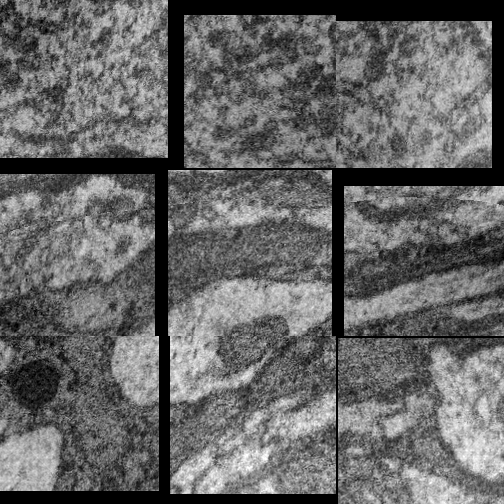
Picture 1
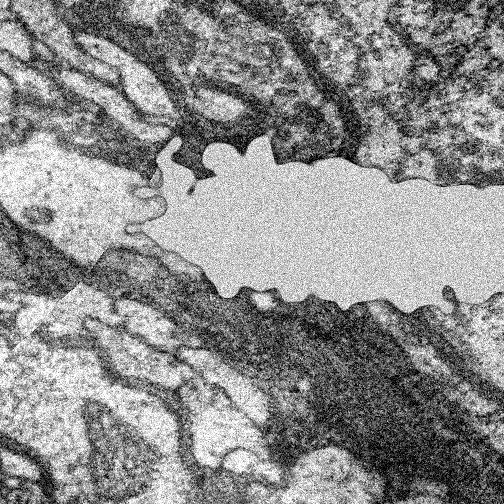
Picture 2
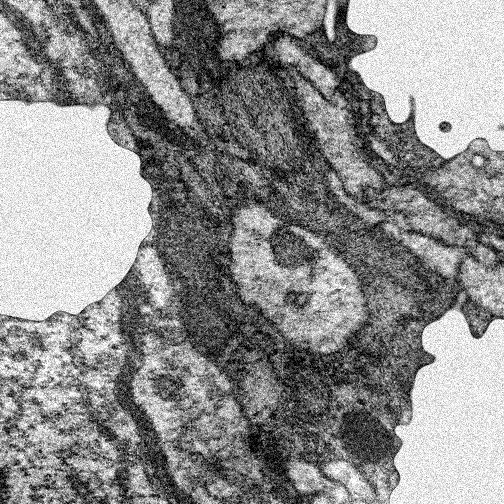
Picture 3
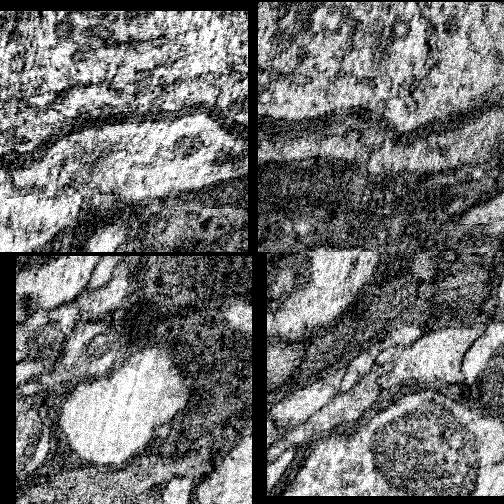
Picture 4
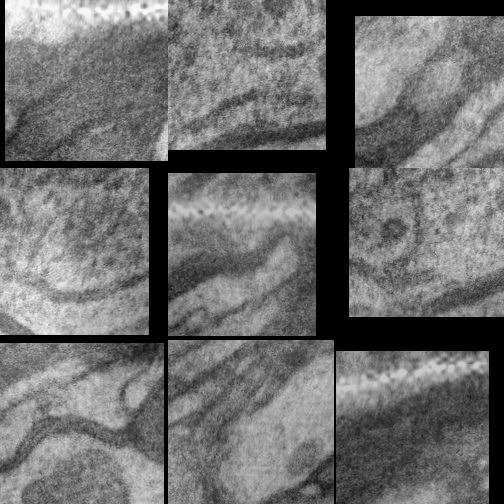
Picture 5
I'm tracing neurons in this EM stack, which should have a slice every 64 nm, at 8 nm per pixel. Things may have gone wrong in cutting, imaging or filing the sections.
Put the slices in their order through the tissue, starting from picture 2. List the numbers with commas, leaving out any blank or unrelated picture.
2, 5, 4, 3, 1

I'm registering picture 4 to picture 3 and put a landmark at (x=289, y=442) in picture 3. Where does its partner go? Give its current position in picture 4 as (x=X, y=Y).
(x=121, y=246)

